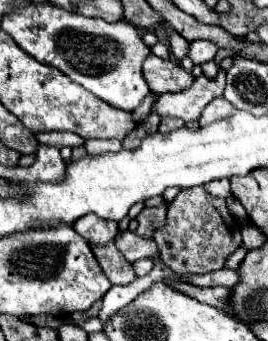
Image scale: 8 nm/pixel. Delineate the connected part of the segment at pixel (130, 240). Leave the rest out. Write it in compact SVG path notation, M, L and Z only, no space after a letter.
M129 230L115 238L115 246L129 262L137 262L141 258L153 258L159 254L159 248L151 238L141 238Z

